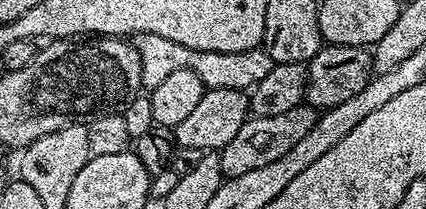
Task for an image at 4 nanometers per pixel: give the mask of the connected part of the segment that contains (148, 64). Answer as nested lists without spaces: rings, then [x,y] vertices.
[[[140,34],[134,39],[133,45],[141,56],[141,80],[143,90],[150,92],[162,84],[173,72],[181,72],[187,68],[201,76],[204,87],[209,90],[225,88],[226,90],[250,91],[265,76],[269,76],[273,65],[266,49],[260,48],[249,52],[200,52],[185,48],[185,44],[176,44],[173,40],[165,40],[165,36],[156,34]]]

